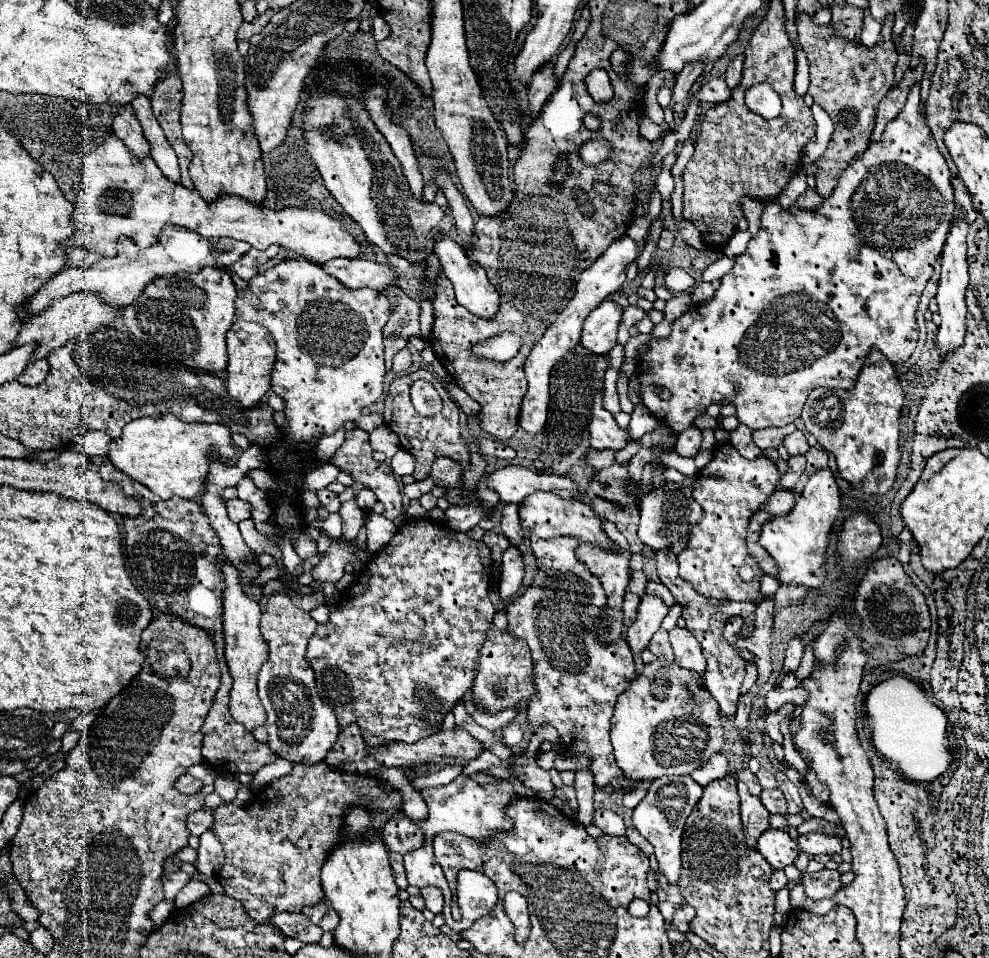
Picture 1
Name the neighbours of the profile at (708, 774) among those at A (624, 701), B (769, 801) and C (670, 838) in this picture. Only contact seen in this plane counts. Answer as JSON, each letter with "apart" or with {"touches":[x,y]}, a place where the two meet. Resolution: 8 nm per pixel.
{"A":{"touches":[704,762]},"B":"apart","C":{"touches":[695,781]}}

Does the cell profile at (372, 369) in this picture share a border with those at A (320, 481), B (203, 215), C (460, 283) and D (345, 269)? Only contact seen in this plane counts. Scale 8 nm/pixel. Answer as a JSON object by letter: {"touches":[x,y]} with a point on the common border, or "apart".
{"A":{"touches":[306,474]},"B":{"touches":[308,260]},"C":"apart","D":{"touches":[347,286]}}

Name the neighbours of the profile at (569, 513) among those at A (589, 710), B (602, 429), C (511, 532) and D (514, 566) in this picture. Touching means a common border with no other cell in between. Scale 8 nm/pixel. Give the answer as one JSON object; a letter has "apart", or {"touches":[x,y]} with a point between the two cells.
{"A":{"touches":[556,536]},"B":"apart","C":{"touches":[518,517]},"D":"apart"}

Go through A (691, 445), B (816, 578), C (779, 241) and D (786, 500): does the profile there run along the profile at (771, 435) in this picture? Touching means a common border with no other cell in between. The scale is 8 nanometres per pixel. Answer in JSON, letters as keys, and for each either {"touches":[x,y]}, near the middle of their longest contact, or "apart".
{"A":"apart","B":"apart","C":{"touches":[773,426]},"D":"apart"}

